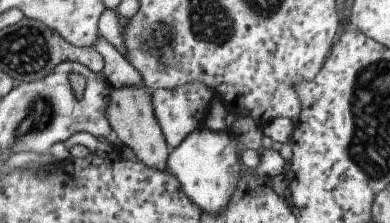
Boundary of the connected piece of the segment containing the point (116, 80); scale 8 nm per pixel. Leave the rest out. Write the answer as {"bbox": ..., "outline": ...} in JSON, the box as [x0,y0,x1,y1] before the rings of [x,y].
{"bbox":[95,33,146,89],"outline":[[[101,33],[99,43],[95,43],[95,45],[107,59],[104,75],[116,89],[146,87],[141,70],[137,69],[133,62],[129,61],[129,58],[125,57],[125,54],[115,47],[103,33]]]}

